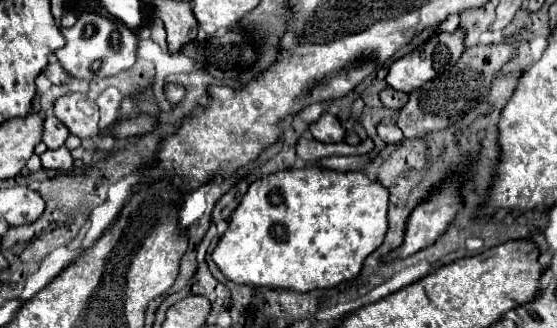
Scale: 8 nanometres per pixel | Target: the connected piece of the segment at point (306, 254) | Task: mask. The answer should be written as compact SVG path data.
M305 166L269 174L249 186L211 258L219 270L237 284L285 288L295 292L333 288L343 280L357 278L363 260L383 242L387 232L387 196L389 190L381 182L371 182L367 174L357 170L337 172Z

